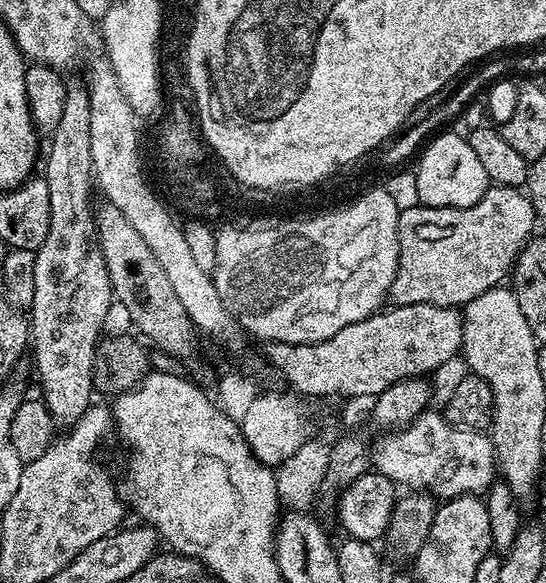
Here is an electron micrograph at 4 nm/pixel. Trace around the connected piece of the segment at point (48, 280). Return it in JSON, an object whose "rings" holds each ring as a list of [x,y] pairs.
{"rings":[[[83,83],[67,85],[62,119],[50,133],[50,140],[52,149],[48,152],[48,162],[42,172],[50,190],[50,234],[36,252],[34,298],[30,309],[30,352],[36,355],[36,372],[40,375],[40,388],[44,391],[42,399],[50,410],[53,425],[71,426],[80,421],[88,408],[93,407],[92,363],[96,346],[105,331],[104,319],[108,316],[108,307],[114,304],[108,267],[104,255],[94,243],[94,220],[90,210],[88,214],[88,198],[91,188],[94,188],[94,173],[90,150],[90,98]]]}

